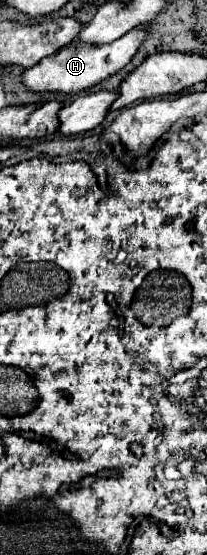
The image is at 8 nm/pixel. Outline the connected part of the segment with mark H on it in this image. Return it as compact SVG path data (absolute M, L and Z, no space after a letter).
M141 25L141 27L131 29L129 33L119 37L117 41L105 43L105 45L73 41L73 43L65 45L61 51L41 59L41 63L37 63L35 67L27 69L23 73L23 83L29 91L51 91L51 93L65 93L65 95L89 89L97 83L101 83L103 79L111 77L113 73L121 71L133 59L133 55L139 51L147 33L149 33L149 29Z

